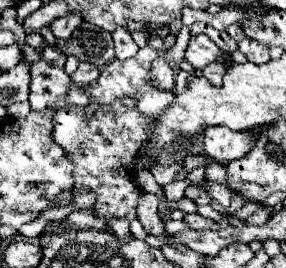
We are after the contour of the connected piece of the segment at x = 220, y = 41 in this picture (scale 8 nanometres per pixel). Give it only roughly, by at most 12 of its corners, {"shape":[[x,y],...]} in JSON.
{"shape":[[195,23],[191,35],[207,35],[219,49],[232,54],[237,43],[204,23]]}

